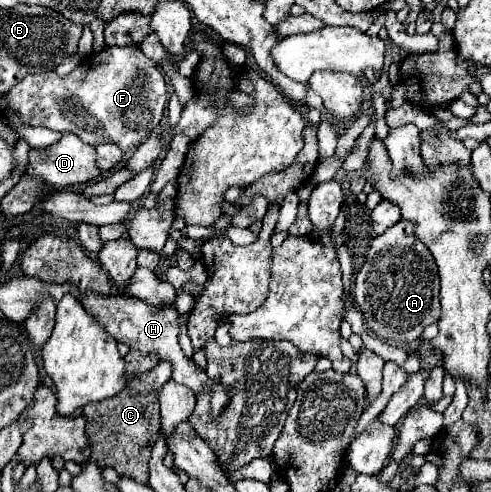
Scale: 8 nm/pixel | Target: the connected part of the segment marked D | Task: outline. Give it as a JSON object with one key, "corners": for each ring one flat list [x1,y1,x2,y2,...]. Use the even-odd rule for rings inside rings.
{"corners":[[63,133,61,139,49,147,31,147,27,173,33,173,35,177,49,181,49,185,53,187,69,187,97,179,101,169,95,165,95,149,91,145,83,143,75,133]]}

